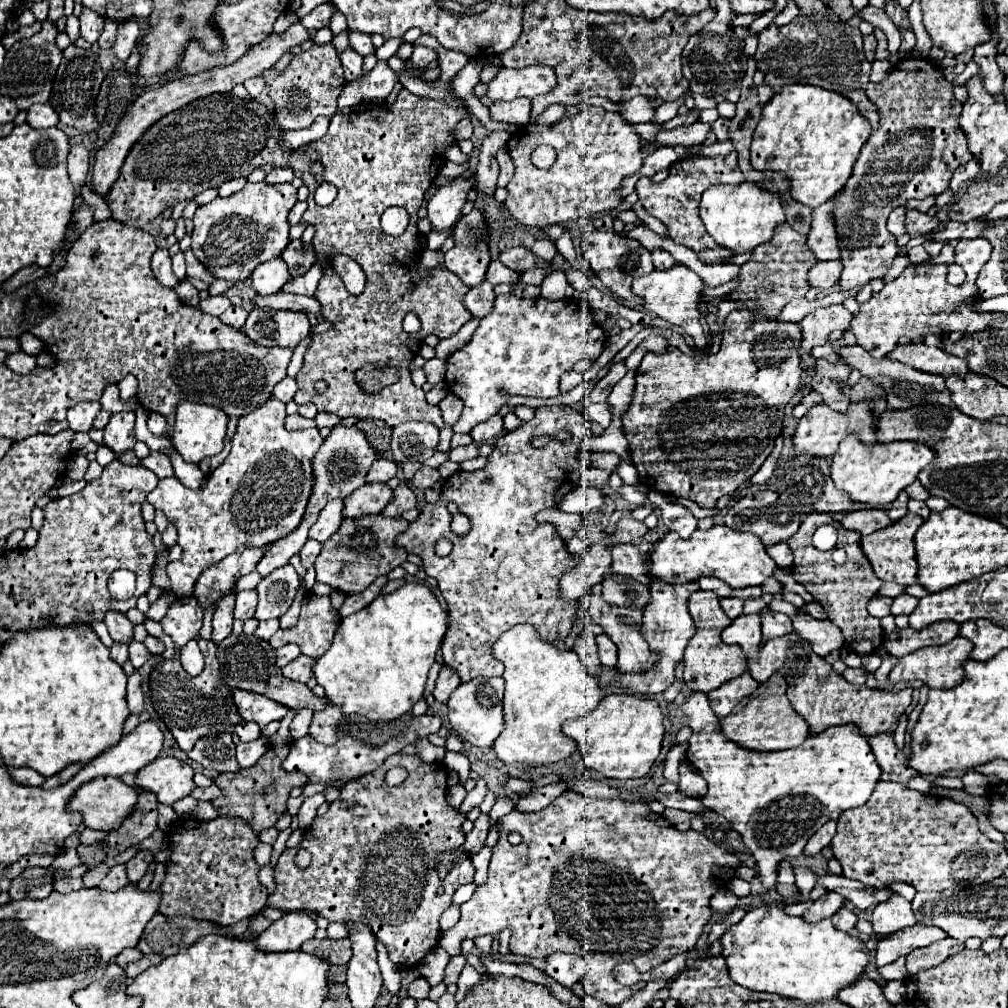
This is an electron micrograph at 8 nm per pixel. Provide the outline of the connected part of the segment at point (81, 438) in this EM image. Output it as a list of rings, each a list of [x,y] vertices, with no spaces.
[[[76,433],[74,439],[72,439],[72,443],[70,443],[70,449],[74,453],[78,453],[78,455],[86,455],[90,451],[96,451],[98,445],[92,443],[92,439],[88,437],[88,433]]]

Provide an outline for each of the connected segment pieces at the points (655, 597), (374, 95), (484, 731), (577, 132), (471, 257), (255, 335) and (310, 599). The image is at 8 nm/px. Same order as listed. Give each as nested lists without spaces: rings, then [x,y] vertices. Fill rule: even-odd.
[[[654,581],[650,595],[652,595],[652,601],[644,609],[642,631],[644,631],[646,641],[650,643],[650,651],[658,653],[658,661],[648,673],[620,673],[616,679],[618,687],[630,689],[630,693],[640,693],[640,695],[662,693],[676,681],[674,677],[676,665],[680,663],[684,649],[696,631],[694,621],[688,613],[688,605],[686,605],[688,595],[690,595],[690,585],[662,585],[662,581]]]
[[[378,61],[378,65],[364,75],[362,79],[356,79],[354,83],[346,83],[340,97],[338,97],[338,107],[348,109],[358,105],[360,101],[368,99],[378,99],[378,97],[388,97],[398,83],[398,75],[388,67],[386,61]]]
[[[478,677],[470,683],[462,683],[448,701],[448,719],[452,729],[468,743],[476,747],[492,747],[496,737],[504,729],[504,713],[502,713],[502,693],[504,679],[502,677]]]
[[[592,107],[572,119],[562,119],[552,125],[522,125],[518,127],[506,145],[516,173],[508,183],[508,199],[504,207],[510,215],[530,227],[544,227],[552,223],[578,221],[582,217],[594,217],[614,211],[620,199],[620,185],[626,175],[634,175],[642,167],[642,145],[634,127],[602,107]],[[538,145],[550,145],[556,149],[558,159],[552,169],[538,169],[530,161],[530,153]]]
[[[480,211],[462,217],[452,231],[456,245],[444,253],[444,267],[456,273],[468,287],[484,281],[486,265],[490,263],[486,221]]]
[[[254,307],[252,313],[248,315],[248,321],[244,325],[244,333],[258,345],[262,347],[290,347],[294,349],[302,339],[308,337],[310,333],[310,323],[306,313],[302,311],[268,311],[262,313],[262,309]]]
[[[306,593],[302,599],[298,625],[290,631],[278,629],[276,635],[270,639],[270,645],[278,649],[286,643],[296,643],[300,645],[300,651],[304,655],[318,659],[332,645],[338,627],[340,627],[340,615],[336,609],[332,609],[330,597]]]

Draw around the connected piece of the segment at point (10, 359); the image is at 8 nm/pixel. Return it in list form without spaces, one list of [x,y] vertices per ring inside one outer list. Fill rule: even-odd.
[[[24,351],[10,353],[4,363],[16,373],[28,373],[28,371],[32,371],[36,367],[36,359],[32,355],[26,355]]]

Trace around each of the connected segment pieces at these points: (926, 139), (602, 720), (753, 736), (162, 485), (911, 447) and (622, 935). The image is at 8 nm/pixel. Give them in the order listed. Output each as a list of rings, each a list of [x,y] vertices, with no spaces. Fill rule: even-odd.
[[[902,59],[894,67],[908,67],[908,69],[894,69],[882,83],[868,83],[866,97],[878,107],[880,125],[872,131],[870,139],[860,151],[858,161],[854,163],[854,173],[848,179],[846,187],[834,197],[834,225],[838,233],[842,249],[842,277],[838,285],[842,291],[852,291],[854,287],[862,287],[872,279],[882,279],[892,265],[898,249],[896,237],[886,231],[886,221],[892,209],[898,205],[906,205],[910,199],[926,199],[928,195],[940,195],[952,179],[952,173],[972,159],[972,153],[966,143],[966,135],[958,125],[958,117],[962,105],[952,95],[952,83],[948,83],[942,71],[928,59]]]
[[[608,695],[586,717],[572,719],[564,725],[564,735],[574,739],[586,767],[598,771],[606,779],[640,779],[658,759],[664,725],[662,711],[654,699],[634,695]]]
[[[772,675],[770,681],[766,681],[754,697],[744,699],[740,703],[740,711],[734,709],[720,721],[722,735],[728,741],[750,751],[782,751],[802,745],[804,739],[808,737],[808,725],[788,703],[786,687],[786,681],[781,675]]]
[[[270,397],[262,407],[254,409],[246,417],[240,417],[236,433],[232,437],[232,451],[224,459],[224,463],[208,475],[208,483],[202,489],[186,489],[176,477],[160,479],[158,487],[146,497],[156,509],[162,509],[164,515],[176,523],[178,527],[178,545],[182,547],[182,557],[168,563],[168,577],[174,585],[178,597],[188,597],[194,589],[194,581],[200,573],[230,553],[244,551],[248,547],[270,545],[290,531],[298,527],[302,513],[306,509],[306,501],[310,497],[312,485],[312,465],[310,459],[322,445],[322,437],[318,429],[302,429],[302,431],[286,431],[284,429],[284,403]]]
[[[850,435],[840,443],[838,453],[834,453],[830,463],[830,477],[834,485],[858,503],[866,503],[874,509],[886,509],[898,497],[898,493],[908,487],[920,469],[936,459],[936,453],[924,443],[916,441],[896,441],[896,443],[872,443],[862,445],[858,437]]]
[[[564,791],[552,805],[548,805],[546,809],[538,811],[538,813],[508,813],[504,817],[498,819],[498,825],[500,825],[500,839],[498,839],[498,845],[492,849],[492,859],[490,859],[490,867],[488,867],[488,883],[478,887],[472,895],[470,901],[466,901],[464,905],[460,905],[462,909],[462,917],[460,921],[442,933],[442,939],[440,939],[440,947],[448,951],[450,957],[454,955],[460,955],[460,943],[464,939],[474,939],[482,933],[500,933],[504,929],[510,929],[512,931],[512,941],[510,941],[510,953],[514,955],[524,955],[524,957],[548,957],[552,953],[576,953],[576,955],[582,955],[586,961],[588,961],[588,973],[584,975],[582,979],[582,985],[584,985],[584,991],[586,995],[600,998],[600,1000],[610,1006],[617,1006],[620,1001],[628,999],[630,995],[634,995],[636,991],[640,991],[644,987],[644,981],[632,985],[632,987],[624,987],[620,985],[614,977],[612,977],[612,969],[614,965],[618,963],[618,959],[624,959],[622,955],[630,955],[630,953],[638,953],[632,962],[635,967],[641,972],[645,973],[652,967],[648,967],[648,958],[646,955],[652,955],[652,963],[662,963],[662,959],[670,959],[682,951],[690,951],[696,947],[696,941],[700,939],[702,931],[704,931],[704,925],[710,921],[710,897],[718,891],[718,885],[716,881],[720,879],[720,873],[718,869],[738,869],[742,863],[740,859],[734,855],[734,853],[728,853],[726,849],[718,847],[716,843],[712,843],[706,835],[698,833],[698,831],[686,831],[686,833],[680,833],[678,829],[674,829],[662,815],[654,813],[648,809],[646,803],[642,801],[636,801],[636,803],[630,803],[630,801],[624,801],[624,799],[612,799],[612,801],[602,801],[602,799],[590,799],[590,797],[584,797],[580,793],[574,793],[574,791]],[[506,831],[516,831],[522,835],[522,843],[512,847],[506,839]]]

